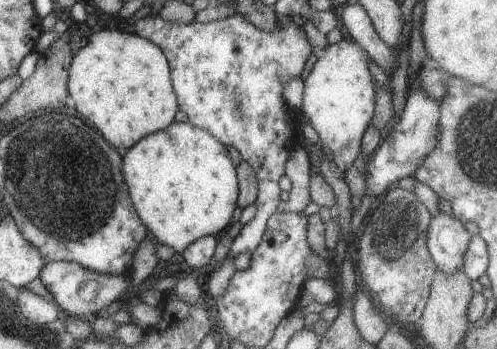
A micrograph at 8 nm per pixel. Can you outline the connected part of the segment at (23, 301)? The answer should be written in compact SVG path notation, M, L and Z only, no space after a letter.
M22 289L18 296L18 304L25 320L29 320L37 326L45 326L45 324L59 318L57 303L48 302L43 297L31 292L31 290Z

